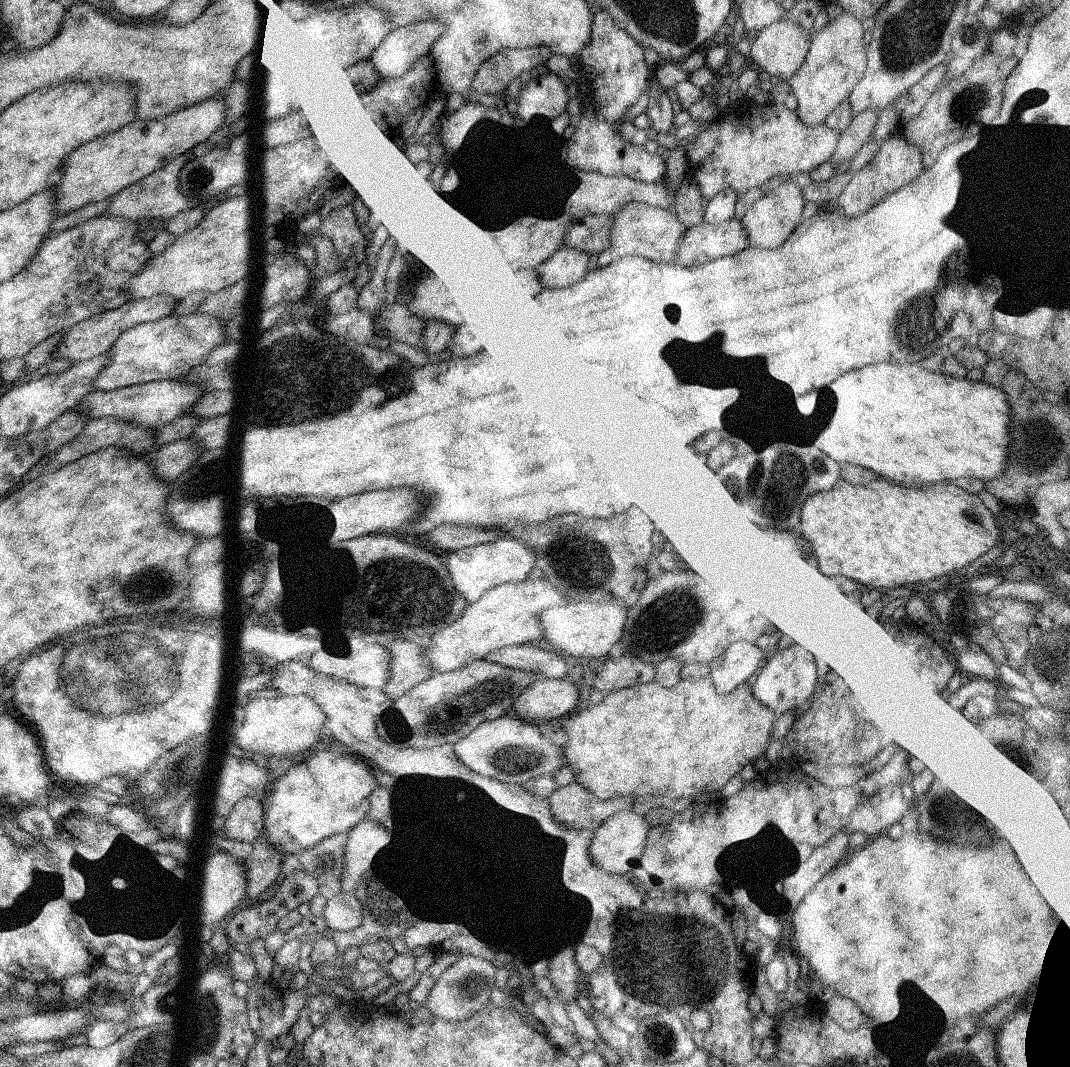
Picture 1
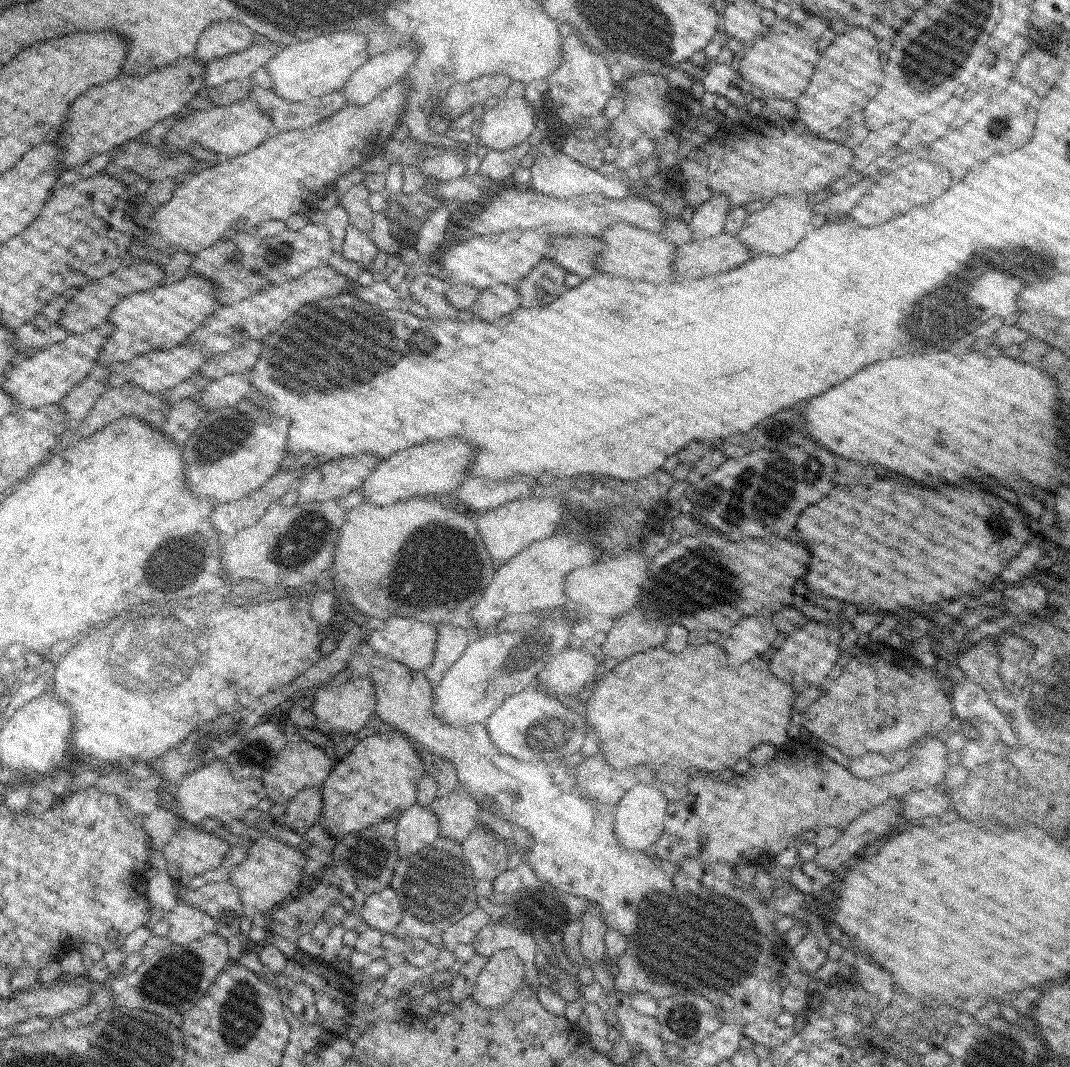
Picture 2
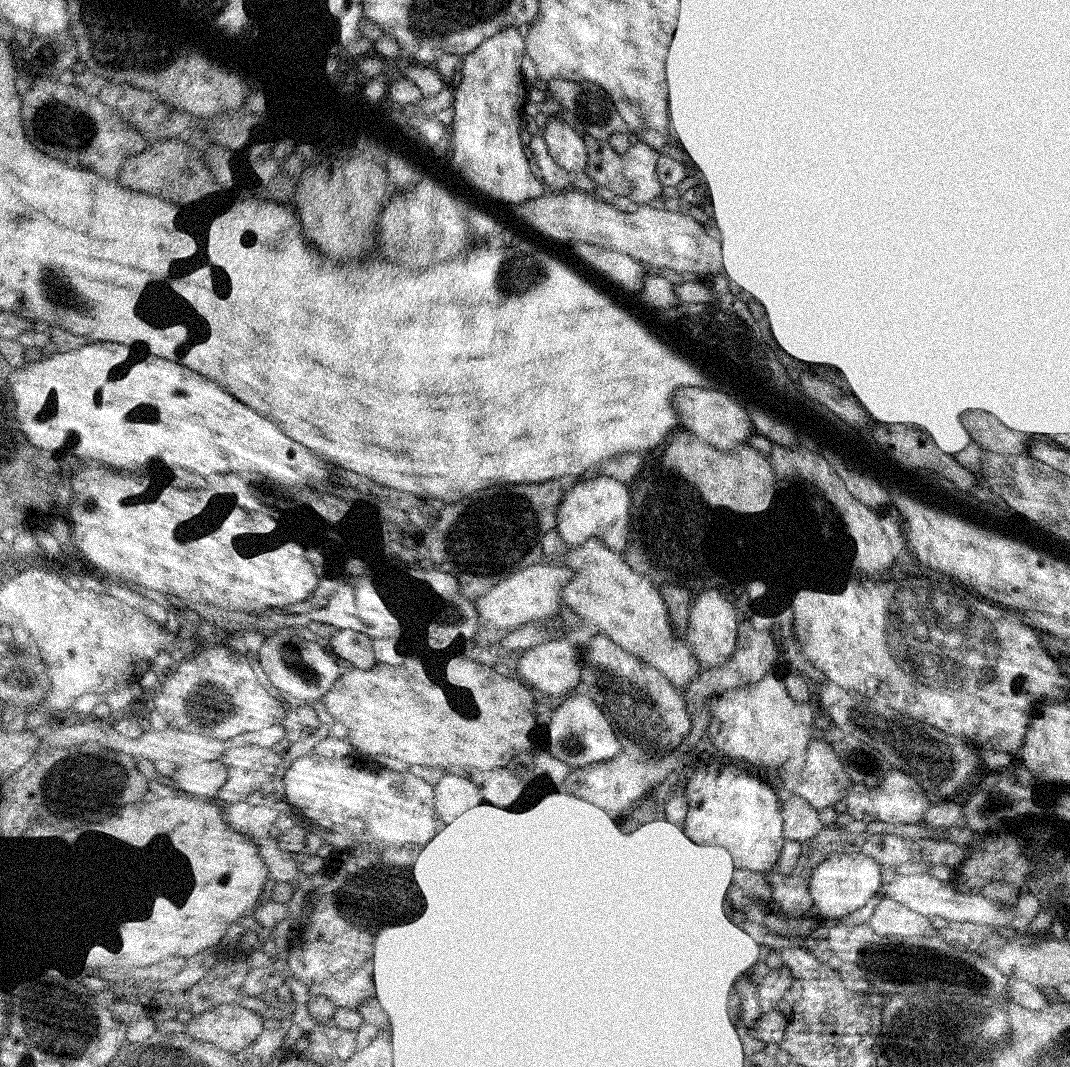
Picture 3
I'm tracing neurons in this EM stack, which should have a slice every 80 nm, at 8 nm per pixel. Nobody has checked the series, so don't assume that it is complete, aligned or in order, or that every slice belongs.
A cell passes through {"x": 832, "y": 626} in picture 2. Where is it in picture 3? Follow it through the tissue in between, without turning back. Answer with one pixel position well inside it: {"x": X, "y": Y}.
{"x": 297, "y": 665}

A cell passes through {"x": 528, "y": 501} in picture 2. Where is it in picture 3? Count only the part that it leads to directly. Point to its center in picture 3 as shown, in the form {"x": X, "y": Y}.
{"x": 583, "y": 511}

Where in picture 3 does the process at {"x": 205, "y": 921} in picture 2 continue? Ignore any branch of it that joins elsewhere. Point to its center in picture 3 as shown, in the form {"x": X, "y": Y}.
{"x": 889, "y": 919}

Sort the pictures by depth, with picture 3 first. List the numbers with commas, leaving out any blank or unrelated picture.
3, 1, 2

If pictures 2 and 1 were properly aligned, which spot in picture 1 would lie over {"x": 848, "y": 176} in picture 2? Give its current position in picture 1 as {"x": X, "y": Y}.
{"x": 839, "y": 159}

